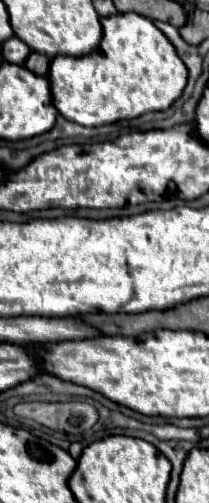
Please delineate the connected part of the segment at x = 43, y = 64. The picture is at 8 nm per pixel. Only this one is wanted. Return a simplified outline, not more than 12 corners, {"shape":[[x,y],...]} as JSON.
{"shape":[[30,53],[24,61],[26,69],[46,75],[50,59],[40,53]]}

